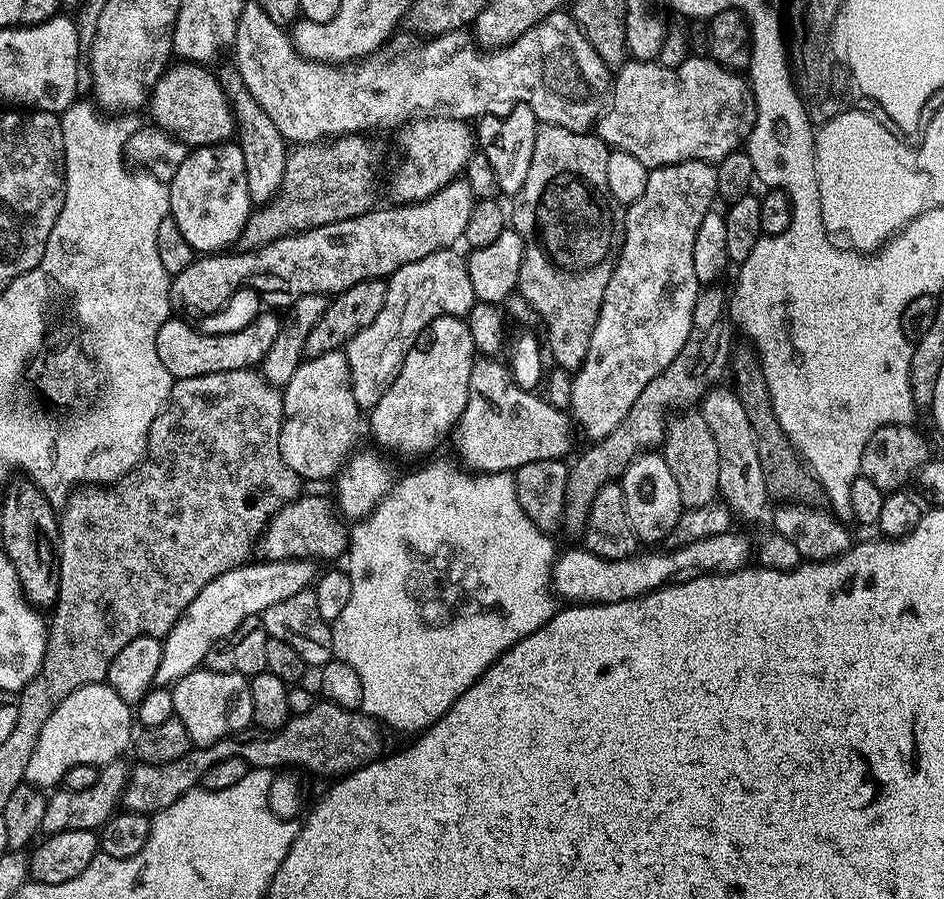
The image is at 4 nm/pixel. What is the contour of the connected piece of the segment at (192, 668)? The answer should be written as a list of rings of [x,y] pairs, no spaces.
[[[264,560],[260,564],[252,563],[245,562],[214,578],[202,586],[198,598],[186,606],[178,622],[163,637],[164,649],[162,662],[158,662],[157,685],[171,686],[186,678],[186,674],[195,672],[207,661],[210,649],[226,638],[226,634],[238,630],[246,618],[260,616],[285,598],[294,598],[294,594],[309,591],[318,579],[317,565],[310,560]]]

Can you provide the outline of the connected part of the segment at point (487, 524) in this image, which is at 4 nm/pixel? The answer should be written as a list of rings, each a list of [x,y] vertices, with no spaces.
[[[430,464],[420,468],[410,476],[404,477],[392,491],[380,501],[369,516],[355,521],[350,528],[350,539],[346,549],[346,571],[350,578],[350,602],[338,614],[332,625],[332,655],[335,659],[366,670],[364,697],[360,703],[365,716],[372,717],[381,725],[393,728],[396,732],[419,733],[429,724],[438,722],[446,710],[450,710],[459,696],[506,650],[510,650],[519,640],[534,634],[548,621],[558,604],[550,587],[552,562],[558,555],[558,548],[552,545],[553,537],[543,532],[526,516],[515,496],[513,473],[486,472],[483,474],[465,474],[452,472],[446,464]]]

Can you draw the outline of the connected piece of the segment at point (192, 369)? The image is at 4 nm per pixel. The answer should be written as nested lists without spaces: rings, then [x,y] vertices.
[[[264,311],[268,312],[254,317],[245,328],[240,328],[237,332],[224,332],[221,336],[207,336],[206,333],[191,328],[187,319],[184,321],[170,318],[164,323],[162,330],[158,330],[158,358],[176,380],[259,365],[270,346],[274,346],[274,338],[278,338],[282,323],[281,317],[275,311]]]

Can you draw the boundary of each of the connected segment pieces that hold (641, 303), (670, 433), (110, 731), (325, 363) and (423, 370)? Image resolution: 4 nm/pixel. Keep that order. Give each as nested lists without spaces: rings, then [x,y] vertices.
[[[687,160],[651,169],[642,198],[627,205],[625,212],[628,213],[622,216],[622,243],[616,269],[604,291],[590,350],[586,350],[586,358],[575,369],[570,390],[571,419],[575,427],[577,424],[589,436],[589,441],[606,438],[610,430],[618,427],[630,406],[634,406],[634,398],[646,390],[646,382],[662,374],[674,362],[678,350],[686,346],[692,329],[694,302],[702,287],[698,274],[694,274],[694,238],[698,235],[698,226],[702,226],[702,218],[713,211],[712,200],[716,199],[715,167],[707,160]]]
[[[699,410],[680,412],[667,421],[664,429],[662,455],[666,466],[670,466],[670,474],[674,474],[674,482],[678,482],[680,503],[684,508],[697,508],[713,503],[717,499],[718,486],[718,442],[714,442],[714,434],[710,434],[710,426],[706,426],[706,418]]]
[[[107,682],[82,686],[64,699],[50,718],[46,718],[46,726],[42,726],[42,734],[38,734],[38,746],[34,746],[30,762],[26,762],[24,779],[41,790],[55,789],[70,766],[103,766],[111,760],[119,760],[127,748],[129,751],[133,740],[133,709],[118,698]]]
[[[343,351],[301,359],[294,378],[283,385],[284,421],[280,427],[280,453],[301,481],[335,477],[357,447],[356,427],[362,410],[354,402],[348,357]]]
[[[458,316],[434,318],[434,322],[430,322],[416,340],[414,347],[405,354],[398,378],[394,378],[390,390],[386,390],[386,394],[382,394],[378,401],[378,406],[370,410],[373,438],[390,448],[405,448],[408,452],[426,452],[444,435],[445,439],[462,418],[462,410],[466,410],[470,370],[477,356],[467,319]]]

